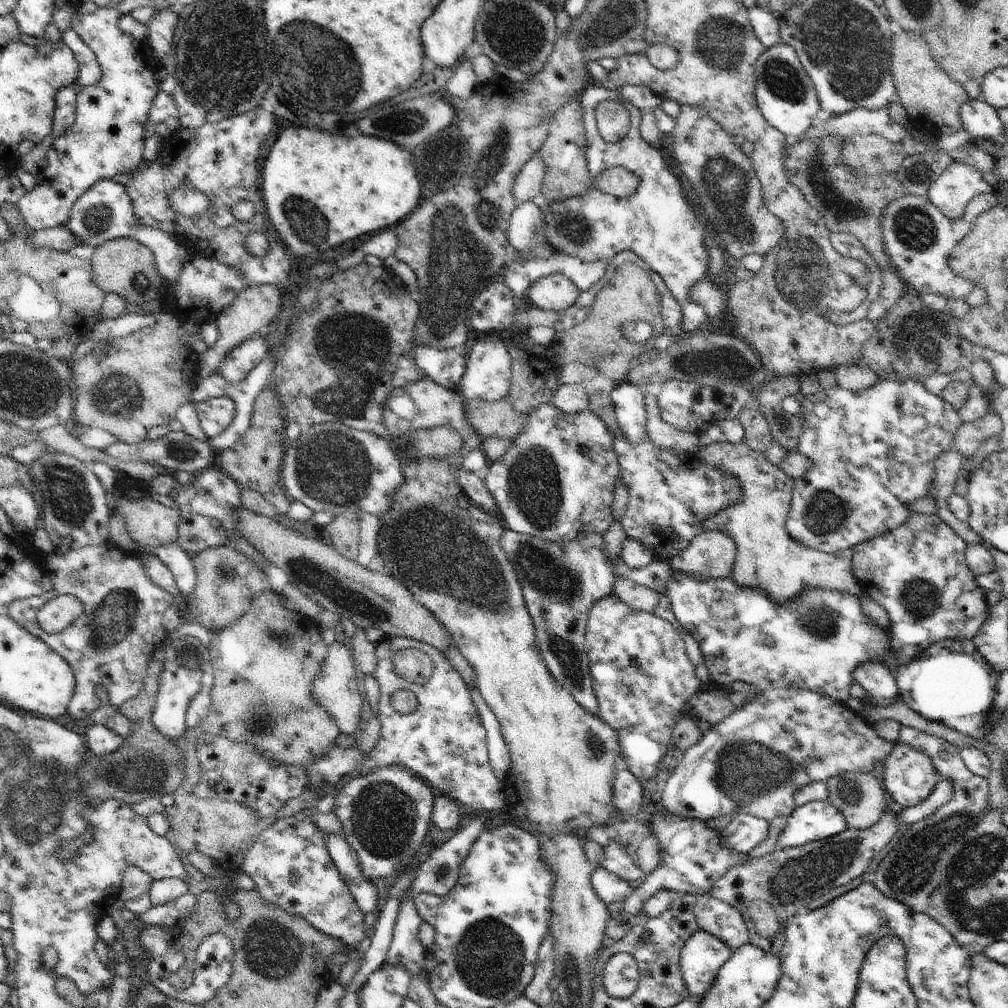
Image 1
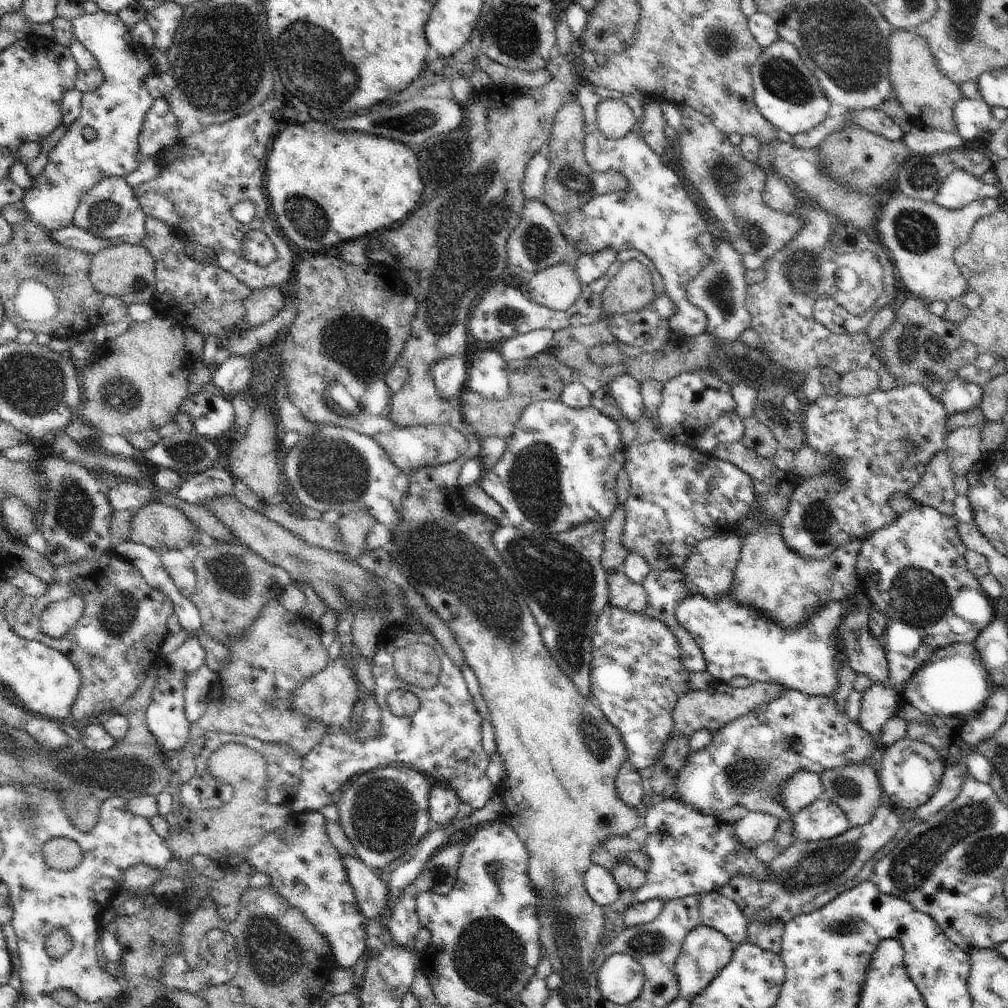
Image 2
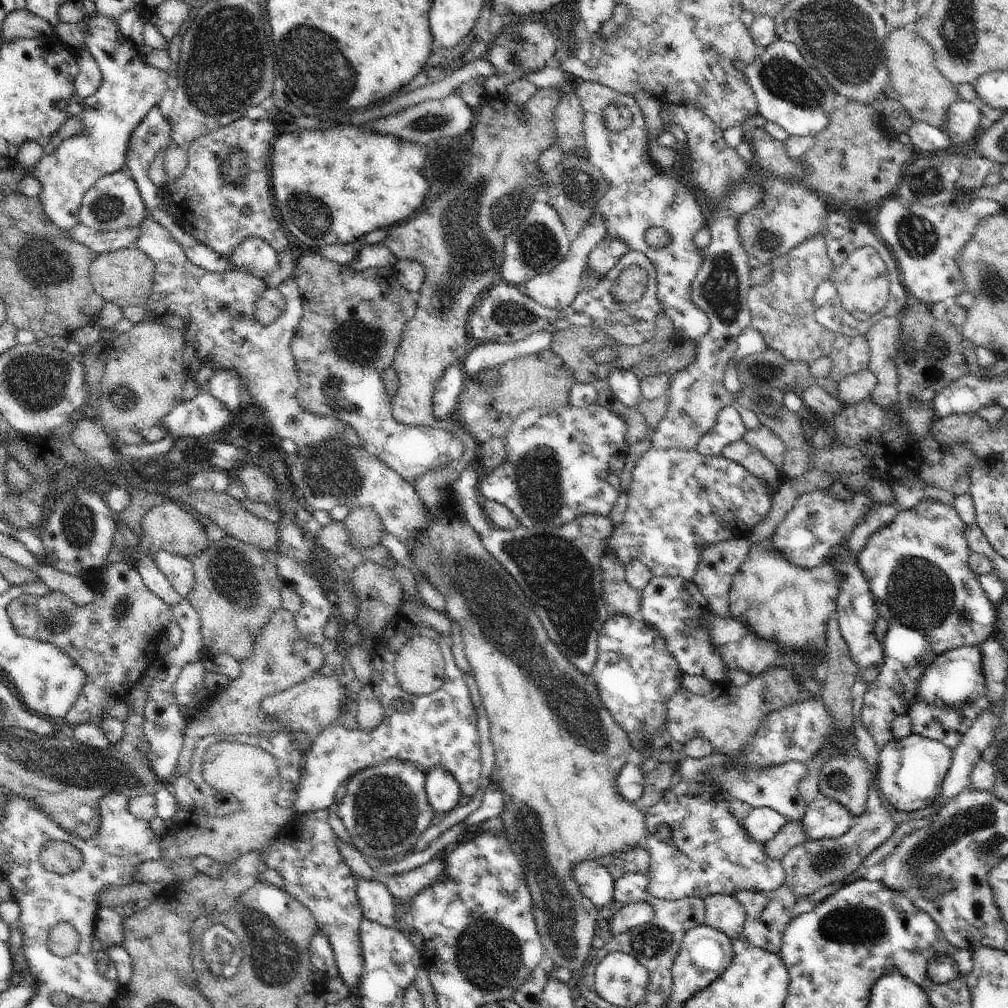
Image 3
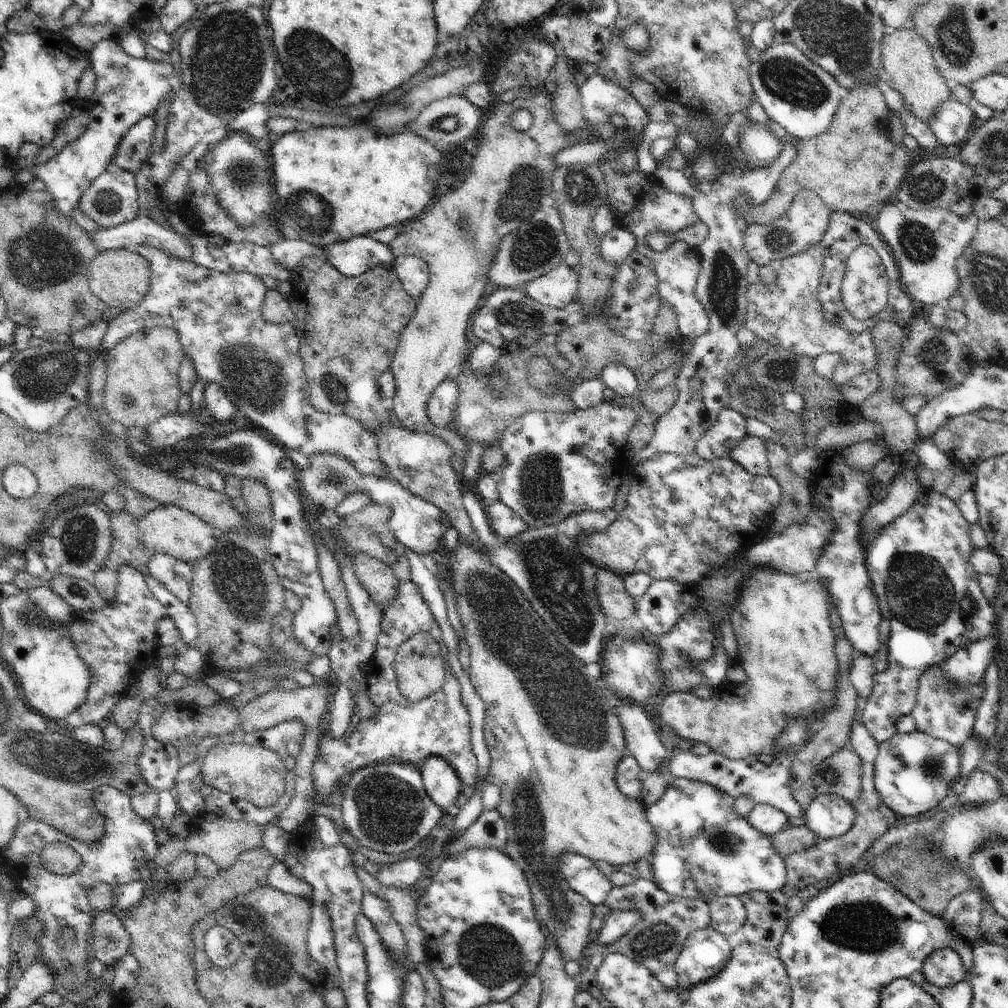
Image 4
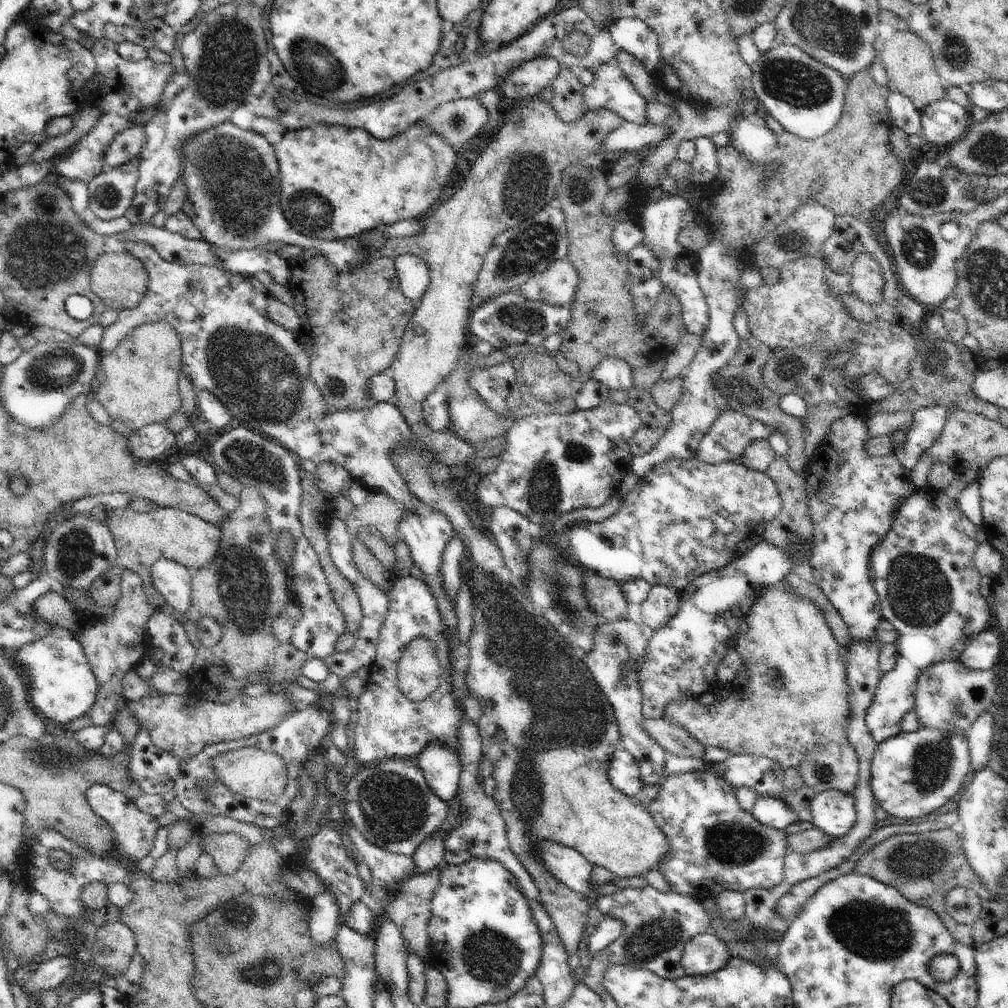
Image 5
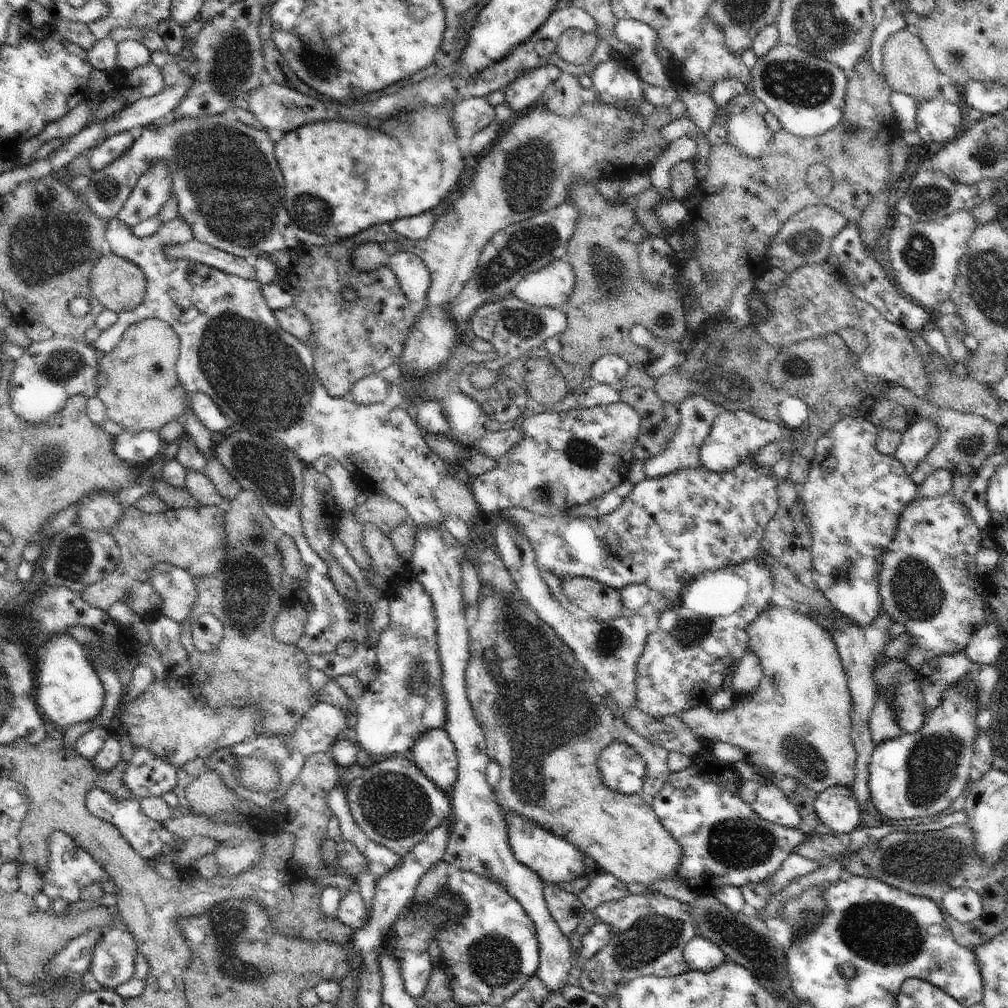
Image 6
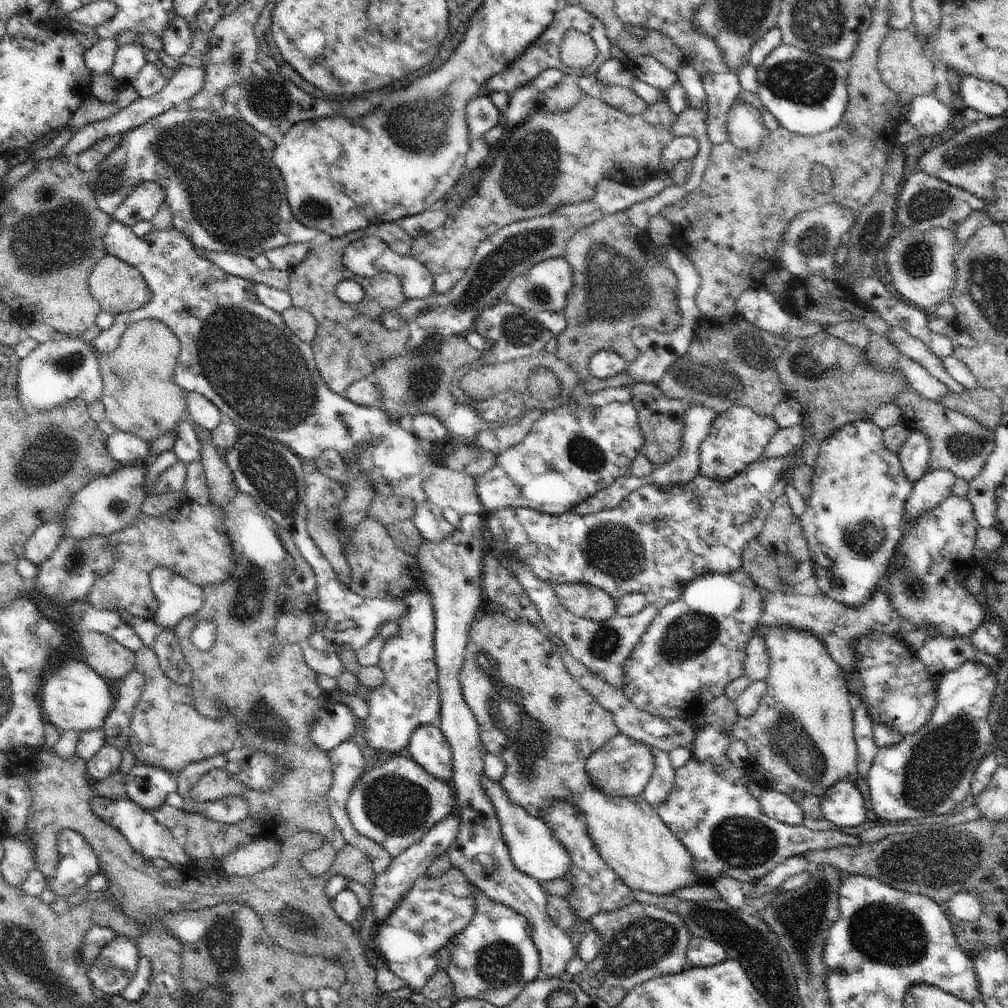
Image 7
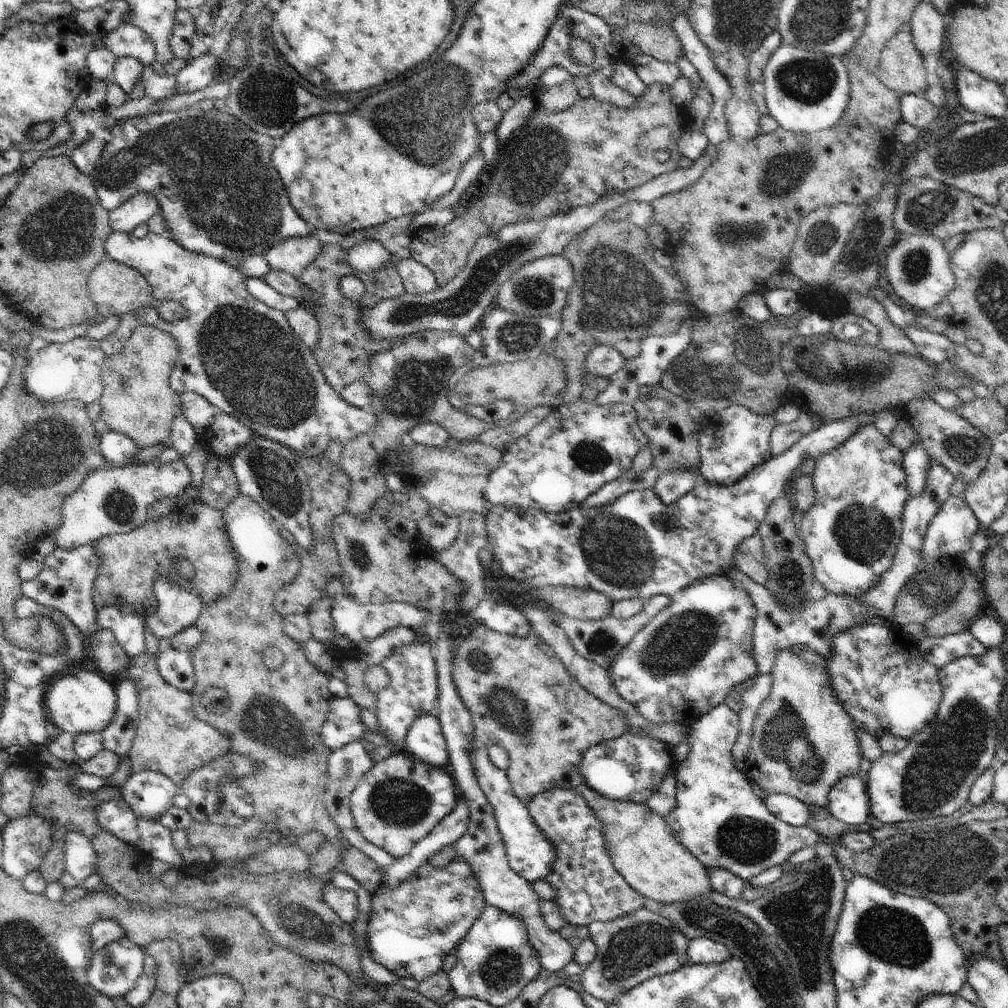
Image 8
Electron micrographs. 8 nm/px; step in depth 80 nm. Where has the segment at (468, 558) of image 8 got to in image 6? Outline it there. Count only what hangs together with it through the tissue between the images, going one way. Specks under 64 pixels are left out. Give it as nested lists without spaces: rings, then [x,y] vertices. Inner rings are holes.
[[[444,522],[438,528],[418,526],[414,537],[411,568],[415,578],[430,594],[434,615],[436,616],[436,634],[438,634],[438,654],[444,670],[442,690],[446,700],[446,722],[442,728],[454,744],[458,758],[457,780],[452,786],[451,802],[453,807],[454,830],[450,834],[443,857],[444,862],[459,870],[478,872],[478,876],[486,876],[488,880],[496,880],[504,886],[506,894],[514,896],[536,928],[536,939],[540,946],[539,966],[536,978],[548,988],[551,996],[562,994],[562,988],[574,983],[570,977],[571,960],[575,956],[570,940],[562,934],[558,924],[552,919],[544,898],[542,880],[530,868],[526,868],[510,846],[508,824],[501,814],[494,788],[488,786],[486,768],[489,758],[486,754],[484,734],[478,720],[474,716],[466,693],[465,671],[470,660],[469,644],[469,612],[460,590],[462,586],[462,560],[470,554],[475,561],[477,554],[474,544],[462,546],[452,536]]]

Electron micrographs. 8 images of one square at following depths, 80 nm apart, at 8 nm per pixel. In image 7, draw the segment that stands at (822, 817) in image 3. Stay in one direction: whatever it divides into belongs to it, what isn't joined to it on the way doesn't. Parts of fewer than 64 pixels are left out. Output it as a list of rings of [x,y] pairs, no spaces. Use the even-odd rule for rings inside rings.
[[[842,780],[819,799],[824,818],[838,830],[857,827],[870,816],[864,806],[865,790],[857,782]]]

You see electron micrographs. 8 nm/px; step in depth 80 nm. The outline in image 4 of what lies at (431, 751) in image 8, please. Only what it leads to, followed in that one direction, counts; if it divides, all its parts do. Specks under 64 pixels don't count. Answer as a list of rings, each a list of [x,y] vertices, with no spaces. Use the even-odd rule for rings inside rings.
[[[430,755],[419,764],[423,785],[430,798],[448,815],[454,812],[454,802],[465,792],[464,784],[453,766],[444,758]]]

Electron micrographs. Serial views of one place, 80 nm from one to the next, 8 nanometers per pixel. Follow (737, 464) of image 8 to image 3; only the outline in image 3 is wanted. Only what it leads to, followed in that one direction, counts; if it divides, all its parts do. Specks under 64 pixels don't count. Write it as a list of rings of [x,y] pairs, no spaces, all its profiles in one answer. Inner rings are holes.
[[[725,406],[717,414],[713,427],[702,436],[694,449],[705,457],[718,456],[726,445],[742,439],[746,431],[737,407]]]

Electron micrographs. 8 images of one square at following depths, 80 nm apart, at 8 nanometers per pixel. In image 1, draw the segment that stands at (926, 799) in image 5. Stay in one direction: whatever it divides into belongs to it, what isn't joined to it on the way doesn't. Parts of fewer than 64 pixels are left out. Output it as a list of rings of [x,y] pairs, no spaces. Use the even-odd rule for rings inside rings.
[[[895,743],[890,754],[885,758],[883,777],[885,792],[888,792],[893,801],[898,802],[904,809],[924,802],[941,780],[935,764],[923,750],[902,743]]]

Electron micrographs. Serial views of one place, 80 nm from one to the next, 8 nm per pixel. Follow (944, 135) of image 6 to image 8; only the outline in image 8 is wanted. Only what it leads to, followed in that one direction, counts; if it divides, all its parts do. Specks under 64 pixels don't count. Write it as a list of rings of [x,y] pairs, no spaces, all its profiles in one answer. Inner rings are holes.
[[[902,94],[899,108],[902,124],[918,128],[919,131],[926,129],[936,118],[940,117],[939,108],[932,106],[928,100],[918,94]]]

